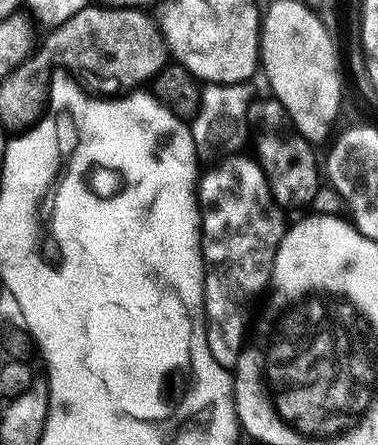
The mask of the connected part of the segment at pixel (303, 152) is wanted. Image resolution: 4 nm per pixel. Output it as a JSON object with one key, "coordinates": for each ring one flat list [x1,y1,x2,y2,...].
{"coordinates":[[268,95,261,101,260,98,253,100,248,109,248,124,254,130,254,145,256,141,254,157,266,175,273,201,285,211,310,204,320,189,320,181,322,185,322,169,318,157,316,161,317,150,292,125,286,107]]}

